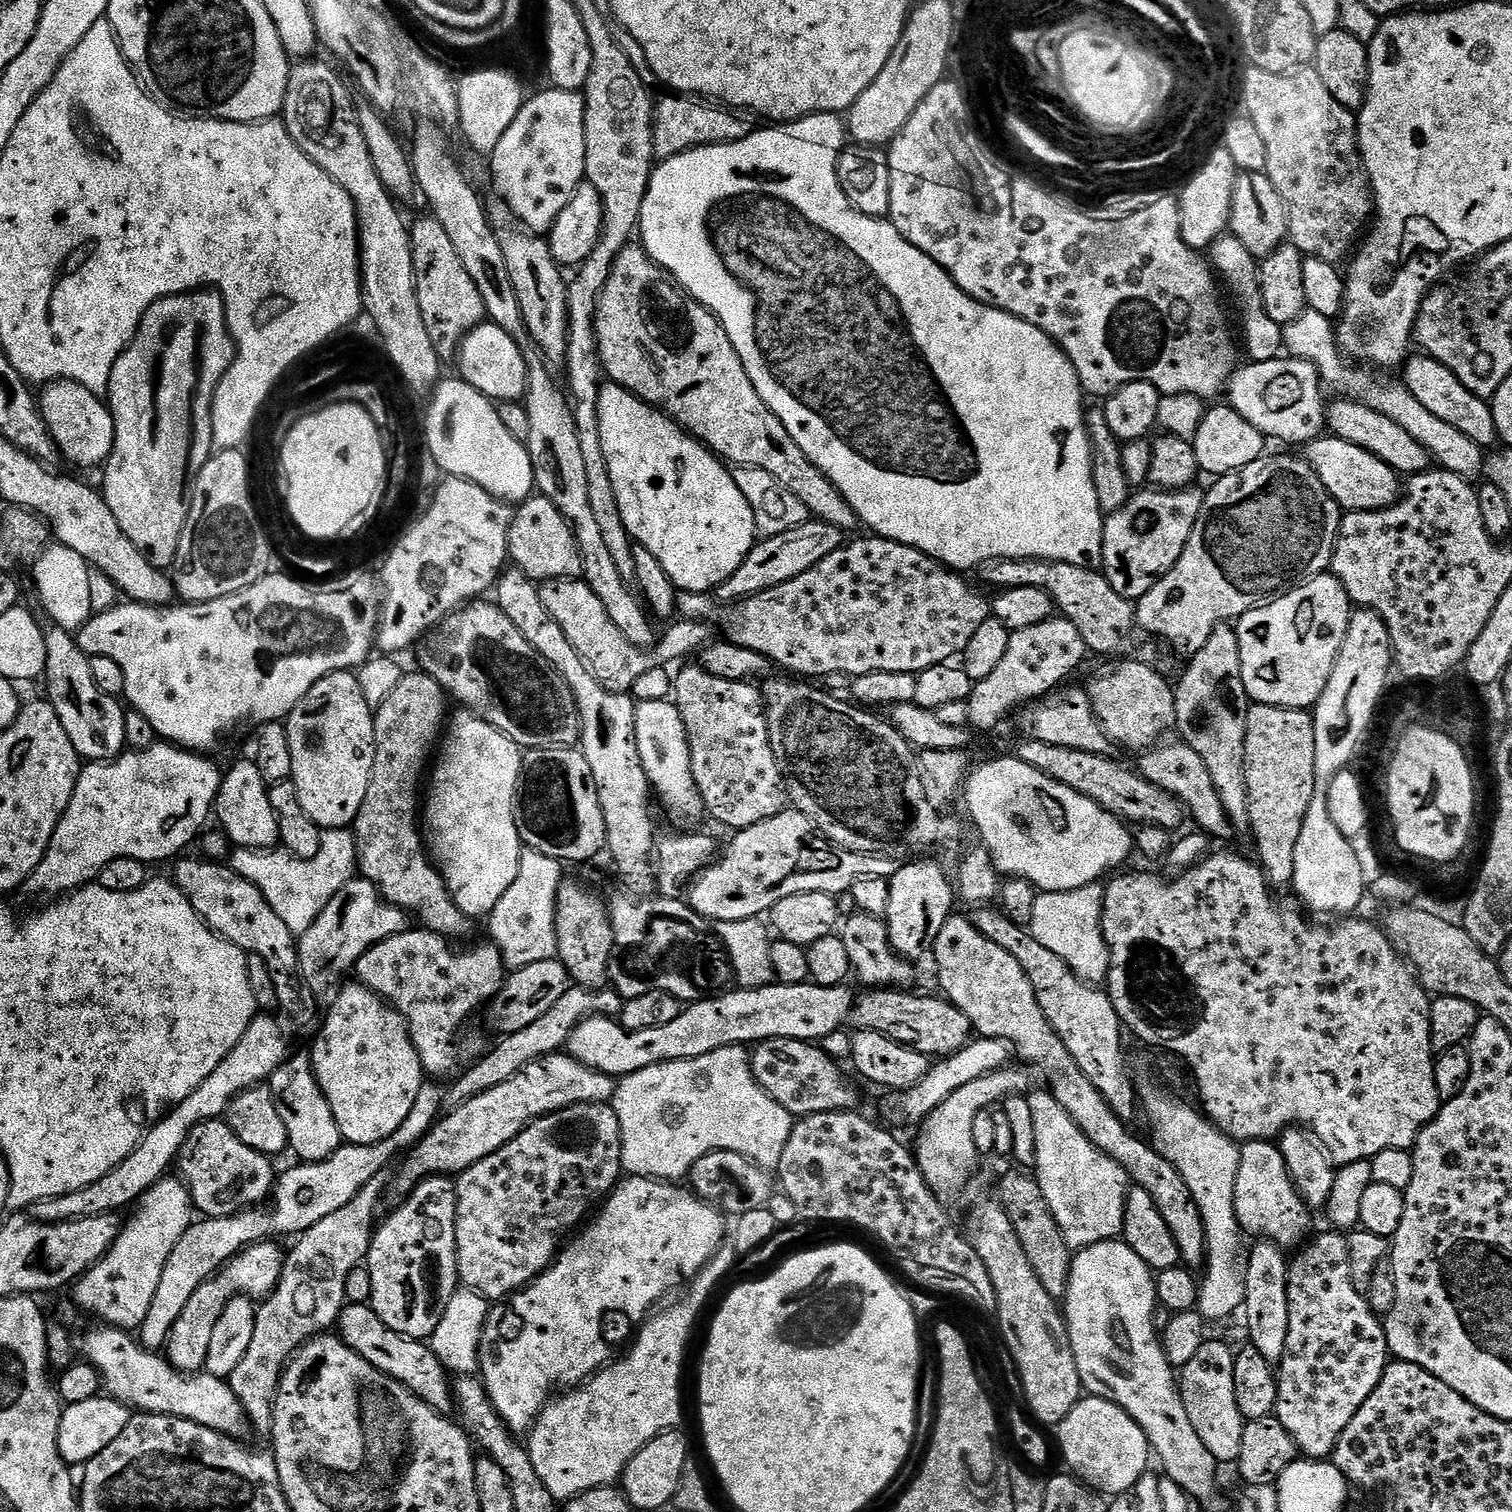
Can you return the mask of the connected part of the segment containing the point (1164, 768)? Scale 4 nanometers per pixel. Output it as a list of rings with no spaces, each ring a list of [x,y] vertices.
[[[1173,738],[1169,744],[1157,743],[1143,753],[1144,756],[1138,765],[1140,775],[1146,777],[1154,786],[1169,792],[1178,798],[1184,805],[1190,820],[1196,823],[1195,827],[1209,837],[1233,835],[1232,821],[1229,820],[1222,802],[1218,798],[1218,790],[1214,786],[1214,778],[1210,778],[1210,770],[1206,770],[1206,762],[1194,754],[1190,745],[1179,738]]]

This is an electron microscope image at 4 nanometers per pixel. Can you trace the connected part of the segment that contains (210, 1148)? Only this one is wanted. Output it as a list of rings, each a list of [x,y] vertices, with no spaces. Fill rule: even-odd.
[[[223,1119],[203,1120],[180,1150],[178,1176],[188,1188],[195,1211],[201,1217],[234,1216],[245,1208],[263,1205],[271,1197],[278,1175],[272,1164],[269,1157],[246,1146]]]

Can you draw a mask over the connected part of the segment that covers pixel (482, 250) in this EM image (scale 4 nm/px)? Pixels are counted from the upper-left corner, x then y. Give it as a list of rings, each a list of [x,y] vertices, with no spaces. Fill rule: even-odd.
[[[436,122],[418,124],[412,144],[410,140],[410,155],[419,195],[428,199],[427,211],[435,220],[442,222],[458,259],[462,266],[466,266],[474,286],[478,286],[487,319],[506,330],[506,334],[513,336],[522,346],[527,345],[528,331],[518,306],[518,294],[514,294],[514,282],[510,282],[510,270],[506,270],[506,258],[502,258],[502,246],[498,246],[489,211],[484,210],[471,182],[464,177],[459,162],[452,157],[452,148],[440,129],[443,127]]]

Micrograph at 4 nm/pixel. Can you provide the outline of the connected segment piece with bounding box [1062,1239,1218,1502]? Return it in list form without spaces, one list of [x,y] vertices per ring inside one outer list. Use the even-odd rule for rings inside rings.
[[[1119,1239],[1103,1240],[1089,1248],[1079,1249],[1072,1257],[1070,1282],[1062,1301],[1062,1311],[1083,1391],[1093,1397],[1112,1400],[1120,1406],[1145,1432],[1155,1459],[1160,1459],[1164,1467],[1163,1475],[1184,1488],[1193,1501],[1214,1499],[1218,1462],[1210,1450],[1206,1450],[1206,1442],[1198,1438],[1198,1430],[1194,1430],[1194,1422],[1190,1422],[1190,1414],[1186,1414],[1177,1373],[1164,1353],[1158,1324],[1156,1328],[1152,1321],[1152,1315],[1158,1312],[1153,1269]]]

